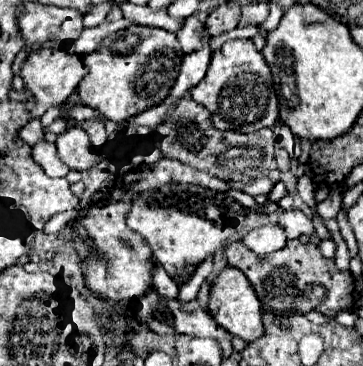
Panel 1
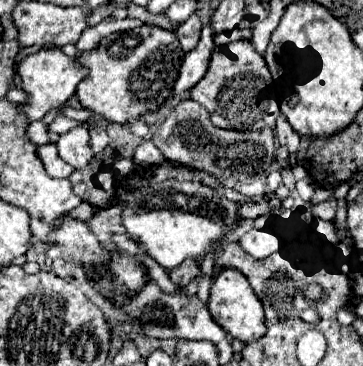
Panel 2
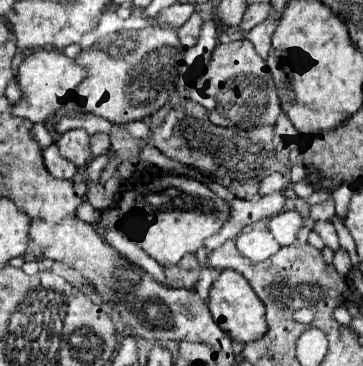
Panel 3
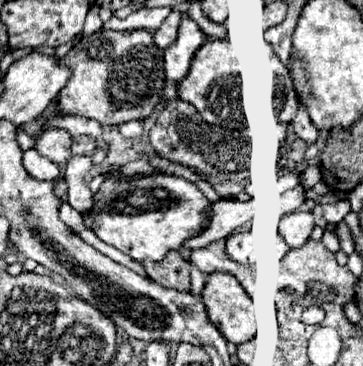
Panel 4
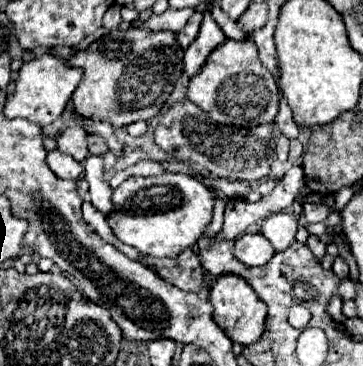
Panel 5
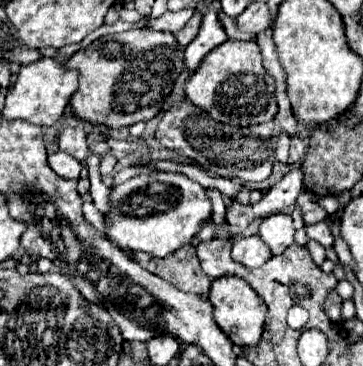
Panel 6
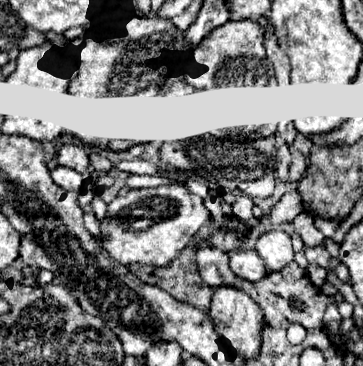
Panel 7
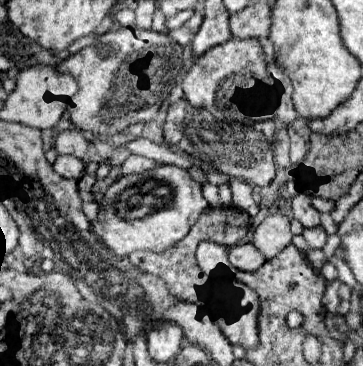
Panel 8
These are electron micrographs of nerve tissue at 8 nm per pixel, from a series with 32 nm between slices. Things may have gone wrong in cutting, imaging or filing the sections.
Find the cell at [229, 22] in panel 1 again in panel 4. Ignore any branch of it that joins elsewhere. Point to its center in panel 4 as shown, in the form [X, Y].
[218, 2]

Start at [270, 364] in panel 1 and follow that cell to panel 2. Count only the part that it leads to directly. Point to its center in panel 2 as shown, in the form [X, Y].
[298, 278]

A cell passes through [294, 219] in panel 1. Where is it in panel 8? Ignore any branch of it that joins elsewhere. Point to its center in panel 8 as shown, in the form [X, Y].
[273, 235]

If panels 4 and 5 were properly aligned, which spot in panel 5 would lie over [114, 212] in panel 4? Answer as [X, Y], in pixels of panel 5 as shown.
[136, 211]

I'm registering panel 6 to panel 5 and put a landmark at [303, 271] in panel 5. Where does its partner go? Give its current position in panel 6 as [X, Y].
[303, 271]

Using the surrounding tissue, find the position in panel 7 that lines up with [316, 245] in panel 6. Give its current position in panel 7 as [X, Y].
[316, 265]

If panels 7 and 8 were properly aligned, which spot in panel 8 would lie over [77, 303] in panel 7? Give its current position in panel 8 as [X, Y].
[77, 290]

